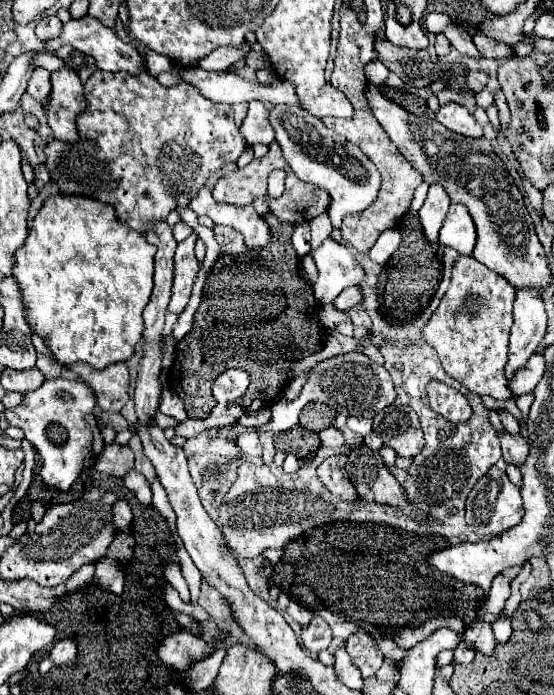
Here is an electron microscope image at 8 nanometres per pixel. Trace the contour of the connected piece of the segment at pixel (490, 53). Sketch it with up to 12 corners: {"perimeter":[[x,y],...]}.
{"perimeter":[[477,33],[477,49],[487,59],[505,59],[513,53],[511,45]]}

